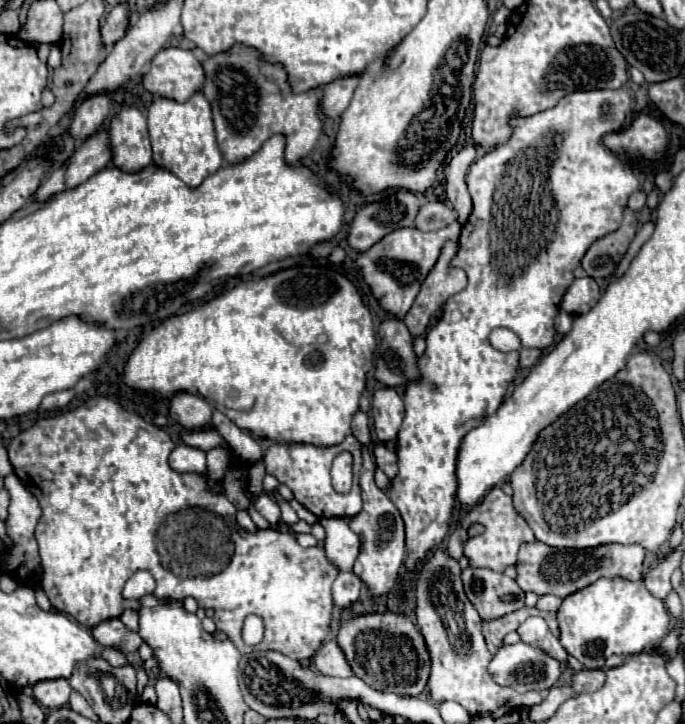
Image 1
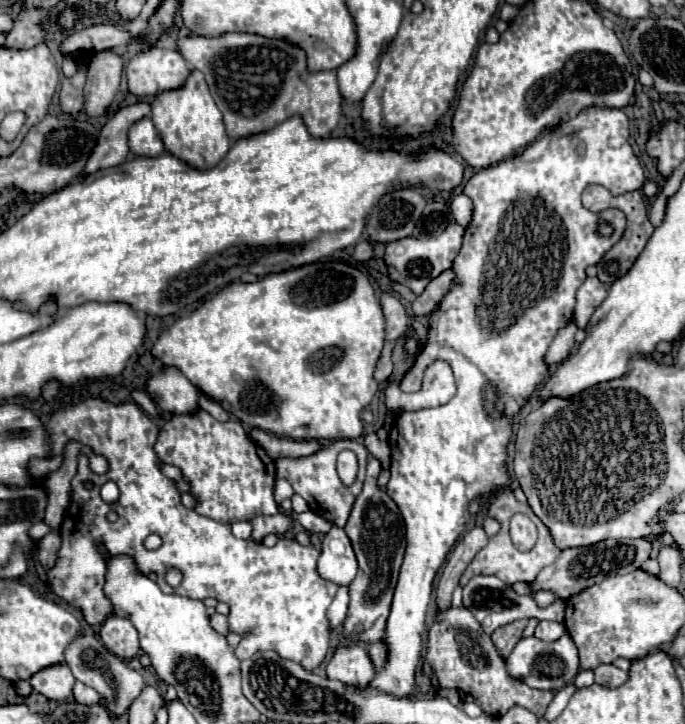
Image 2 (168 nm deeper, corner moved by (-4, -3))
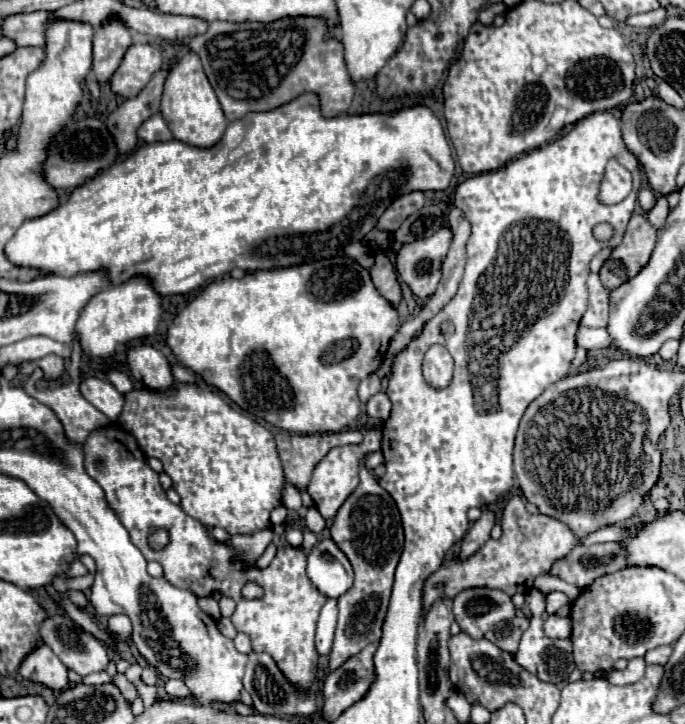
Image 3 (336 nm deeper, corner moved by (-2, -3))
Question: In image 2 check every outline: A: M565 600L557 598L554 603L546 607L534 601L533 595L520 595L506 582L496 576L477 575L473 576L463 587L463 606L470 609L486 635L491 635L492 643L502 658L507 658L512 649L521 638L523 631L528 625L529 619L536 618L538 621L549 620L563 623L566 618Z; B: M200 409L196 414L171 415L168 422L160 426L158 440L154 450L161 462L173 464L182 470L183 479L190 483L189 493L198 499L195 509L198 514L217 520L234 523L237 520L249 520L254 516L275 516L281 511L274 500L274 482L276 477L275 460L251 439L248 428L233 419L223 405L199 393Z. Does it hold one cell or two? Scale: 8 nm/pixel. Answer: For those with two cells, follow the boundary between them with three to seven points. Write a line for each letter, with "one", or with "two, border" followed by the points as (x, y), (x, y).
A: two, border (528, 619), (525, 617), (514, 619), (497, 627), (490, 634)
B: two, border (200, 409), (207, 411), (221, 421), (232, 418)

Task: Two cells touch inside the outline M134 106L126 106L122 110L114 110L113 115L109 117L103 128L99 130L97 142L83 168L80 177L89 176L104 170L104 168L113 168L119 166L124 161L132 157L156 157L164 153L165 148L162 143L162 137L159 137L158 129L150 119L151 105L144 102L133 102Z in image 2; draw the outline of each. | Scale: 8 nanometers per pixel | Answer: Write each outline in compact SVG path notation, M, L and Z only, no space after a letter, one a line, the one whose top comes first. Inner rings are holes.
M136 101L133 104L134 106L126 106L118 112L114 110L113 115L105 121L80 177L89 176L104 168L119 166L130 158L128 129L137 120L151 115L151 105Z
M149 116L131 124L127 135L132 157L156 157L165 151L162 137L159 137L158 129Z

